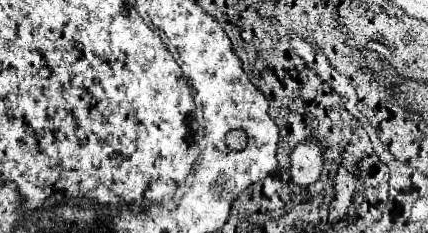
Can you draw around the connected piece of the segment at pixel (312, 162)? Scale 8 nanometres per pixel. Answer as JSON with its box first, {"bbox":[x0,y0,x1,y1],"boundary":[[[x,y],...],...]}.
{"bbox":[290,139,324,187],"boundary":[[[308,139],[292,151],[290,173],[294,183],[298,183],[300,187],[308,187],[318,179],[322,171],[322,157],[320,157],[322,149],[324,149],[324,143],[320,143],[318,139]]]}

